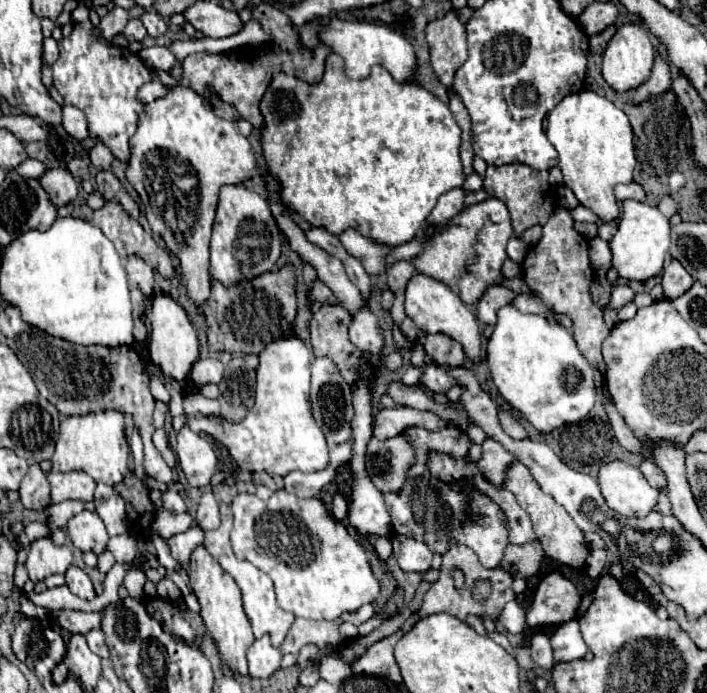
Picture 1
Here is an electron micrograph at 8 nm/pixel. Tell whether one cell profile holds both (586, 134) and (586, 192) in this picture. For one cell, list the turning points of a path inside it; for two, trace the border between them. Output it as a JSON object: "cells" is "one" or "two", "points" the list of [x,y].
{"cells":"one","points":[[589,162]]}

